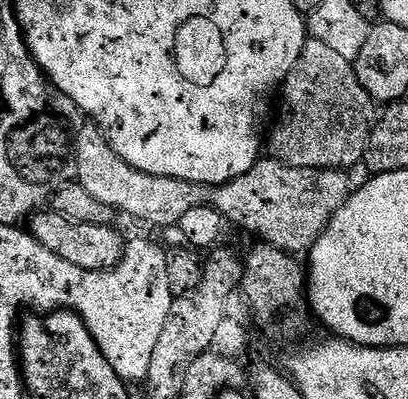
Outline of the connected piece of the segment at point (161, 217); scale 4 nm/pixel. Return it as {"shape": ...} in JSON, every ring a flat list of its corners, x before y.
{"shape":[[82,126,75,136,75,179,91,197,111,205,122,216,142,219,153,227,173,227,191,209,213,207,225,221,258,235,258,240,288,251,294,257,312,251,327,225,351,194,344,170,299,169,272,157,262,158,243,177,229,183,192,183,175,177,148,175,127,165,115,153,101,128]]}

